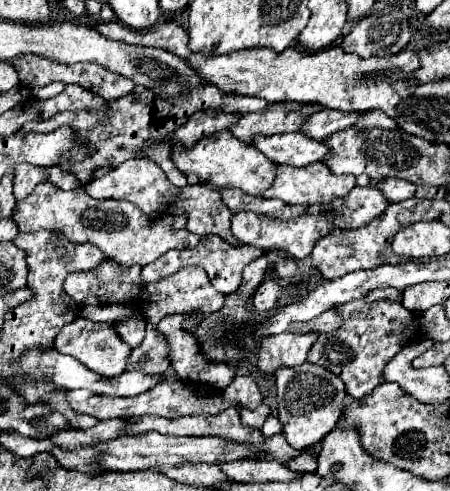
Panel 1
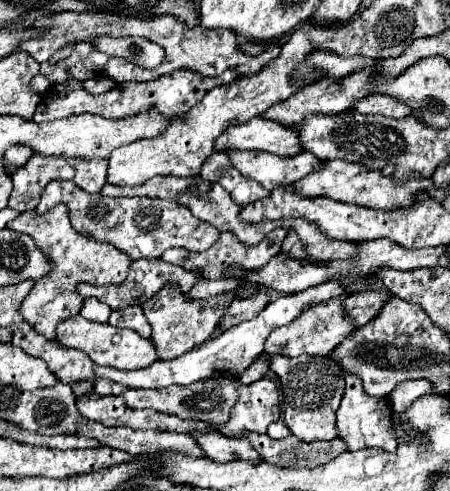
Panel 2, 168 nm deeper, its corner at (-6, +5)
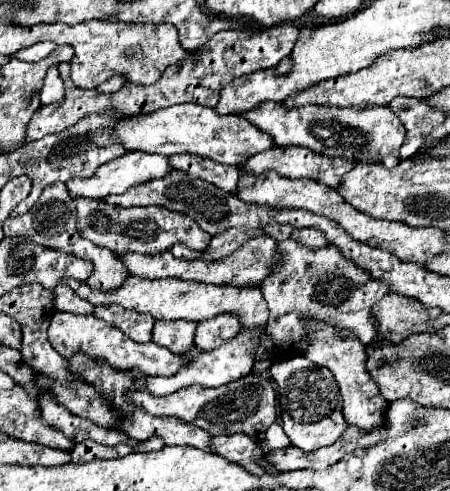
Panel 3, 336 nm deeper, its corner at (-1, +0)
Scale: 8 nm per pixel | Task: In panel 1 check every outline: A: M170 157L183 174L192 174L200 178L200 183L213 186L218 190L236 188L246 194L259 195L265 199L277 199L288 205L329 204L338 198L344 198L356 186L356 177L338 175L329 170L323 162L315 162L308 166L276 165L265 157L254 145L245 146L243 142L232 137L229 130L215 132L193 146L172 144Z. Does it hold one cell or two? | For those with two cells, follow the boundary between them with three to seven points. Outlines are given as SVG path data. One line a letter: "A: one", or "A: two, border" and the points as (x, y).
A: two, border (276, 165), (271, 183), (259, 195)

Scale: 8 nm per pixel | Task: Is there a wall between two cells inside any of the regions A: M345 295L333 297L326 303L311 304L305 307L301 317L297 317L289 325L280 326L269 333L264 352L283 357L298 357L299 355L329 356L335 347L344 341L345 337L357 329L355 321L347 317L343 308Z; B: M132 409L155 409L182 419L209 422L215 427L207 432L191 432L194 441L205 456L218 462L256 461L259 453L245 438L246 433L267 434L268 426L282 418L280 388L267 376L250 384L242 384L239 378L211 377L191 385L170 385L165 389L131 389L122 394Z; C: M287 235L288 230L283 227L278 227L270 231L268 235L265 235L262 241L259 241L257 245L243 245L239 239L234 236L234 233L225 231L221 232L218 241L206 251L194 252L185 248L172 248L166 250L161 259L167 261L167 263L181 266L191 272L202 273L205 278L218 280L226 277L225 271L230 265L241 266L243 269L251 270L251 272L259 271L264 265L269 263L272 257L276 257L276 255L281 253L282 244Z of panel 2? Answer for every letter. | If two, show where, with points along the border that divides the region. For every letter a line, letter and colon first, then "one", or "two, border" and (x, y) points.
A: one
B: two, border (215, 427), (226, 436), (239, 437), (243, 435)
C: one

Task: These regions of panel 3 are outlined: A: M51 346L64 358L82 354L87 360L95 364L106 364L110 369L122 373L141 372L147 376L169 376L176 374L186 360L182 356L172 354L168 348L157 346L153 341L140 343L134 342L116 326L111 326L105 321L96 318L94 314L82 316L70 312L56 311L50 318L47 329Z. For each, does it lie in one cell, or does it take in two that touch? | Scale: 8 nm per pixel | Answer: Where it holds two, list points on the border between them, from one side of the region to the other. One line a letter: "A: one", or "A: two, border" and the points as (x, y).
A: one

